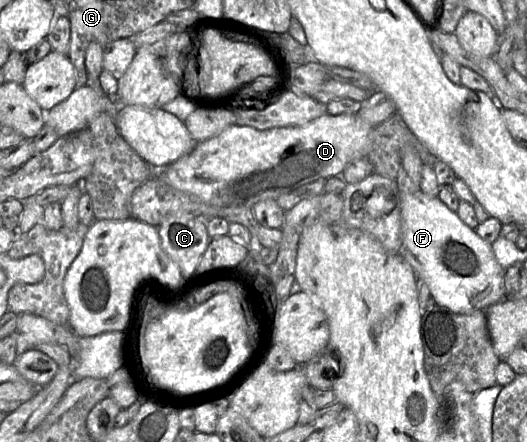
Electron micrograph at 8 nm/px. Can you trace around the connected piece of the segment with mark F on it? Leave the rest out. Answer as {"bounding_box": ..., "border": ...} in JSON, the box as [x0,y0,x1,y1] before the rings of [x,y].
{"bounding_box":[398,190,505,314],"border":[[[421,190],[399,193],[399,202],[402,244],[398,254],[426,282],[437,305],[467,314],[485,310],[505,298],[505,271],[496,261],[491,244],[481,239],[475,229],[465,225],[438,196],[430,197]]]}

